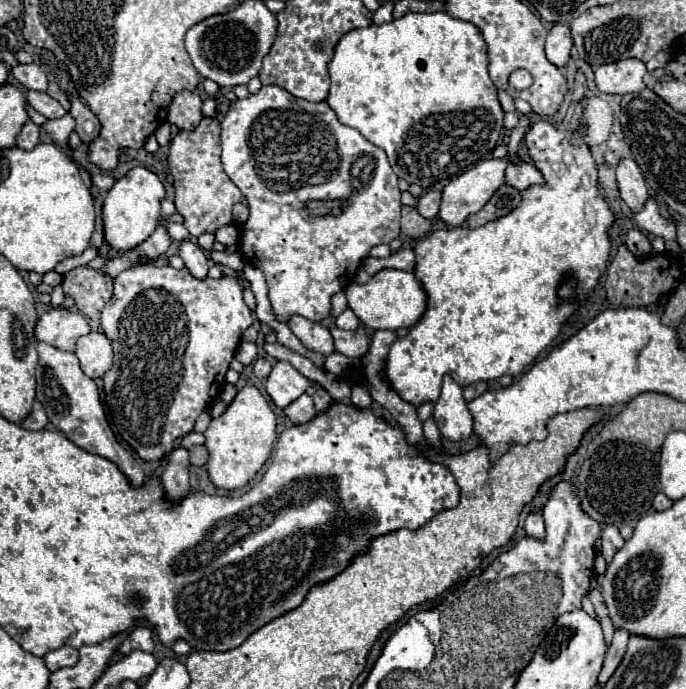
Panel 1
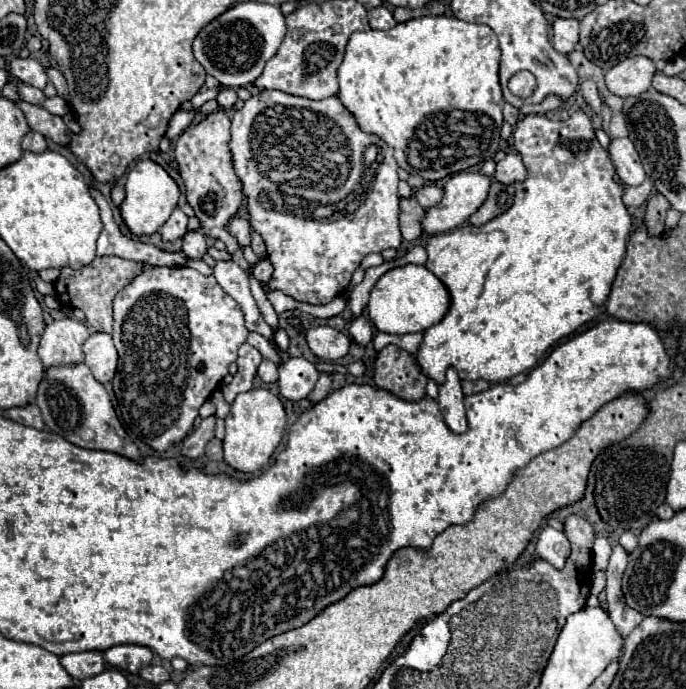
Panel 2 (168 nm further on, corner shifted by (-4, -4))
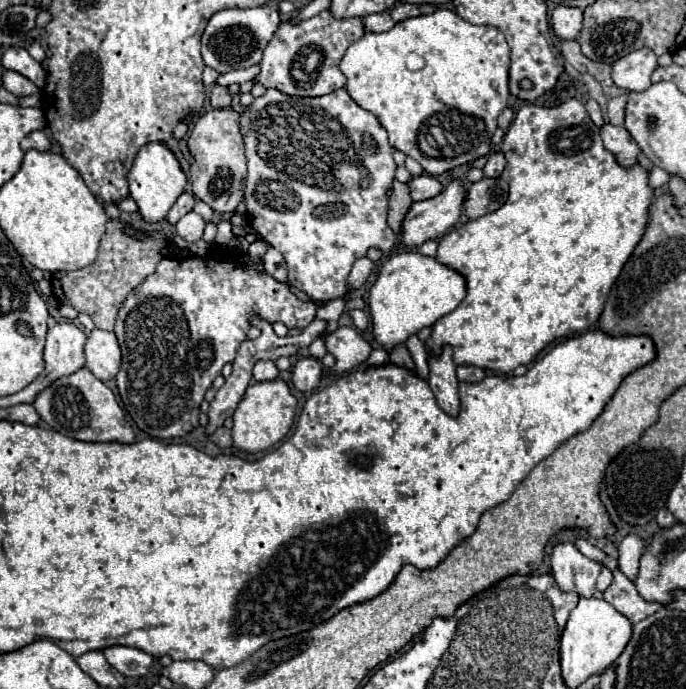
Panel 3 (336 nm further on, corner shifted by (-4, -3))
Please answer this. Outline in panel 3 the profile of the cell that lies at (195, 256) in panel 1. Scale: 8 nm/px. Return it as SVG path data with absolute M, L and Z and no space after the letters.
M190 212L190 214L184 214L176 224L176 234L182 236L186 242L196 242L202 238L202 232L204 232L204 226L206 222L196 214L196 212Z

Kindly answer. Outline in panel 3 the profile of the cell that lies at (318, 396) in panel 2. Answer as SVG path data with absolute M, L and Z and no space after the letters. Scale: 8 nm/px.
M338 328L334 334L326 336L326 348L336 358L334 372L350 372L368 360L372 346L354 328Z

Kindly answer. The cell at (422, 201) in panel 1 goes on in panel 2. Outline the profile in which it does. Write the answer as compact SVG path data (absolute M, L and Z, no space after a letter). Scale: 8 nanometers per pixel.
M424 185L414 191L414 199L420 203L422 209L436 207L442 201L442 189L436 185Z

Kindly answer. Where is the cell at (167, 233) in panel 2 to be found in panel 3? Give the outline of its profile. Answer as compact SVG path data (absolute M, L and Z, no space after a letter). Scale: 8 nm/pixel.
M188 192L180 194L180 198L176 200L176 204L168 212L168 222L176 224L184 214L188 214L194 208L194 204L196 204L196 198L192 194L188 194Z

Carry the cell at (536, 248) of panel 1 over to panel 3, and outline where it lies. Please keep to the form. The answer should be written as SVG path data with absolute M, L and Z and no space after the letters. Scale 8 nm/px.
M568 98L566 102L562 102L560 106L554 106L554 108L538 108L534 104L524 104L518 110L518 114L514 116L514 120L512 120L512 124L510 124L510 128L508 128L508 132L504 136L502 154L506 158L506 168L500 174L500 178L506 178L508 184L510 184L510 192L508 192L508 198L506 198L504 206L498 208L496 212L490 212L490 214L482 216L482 218L470 220L464 226L454 228L454 230L450 230L448 234L444 234L440 238L436 258L442 264L458 270L466 278L468 294L454 312L442 316L434 324L434 332L428 338L426 348L428 348L430 354L438 354L440 346L450 344L454 348L454 362L456 364L474 364L474 366L480 366L484 370L510 374L520 364L528 366L538 356L538 352L542 348L546 348L548 344L552 344L554 340L560 340L560 338L590 330L598 322L614 280L618 278L622 266L630 258L634 246L642 240L642 234L644 234L646 222L648 222L648 208L650 208L650 202L652 202L652 196L654 196L654 188L648 184L648 170L644 166L640 166L636 162L634 166L624 168L624 166L620 166L616 162L614 154L610 154L602 146L598 126L594 126L594 122L590 120L584 104L578 98Z

